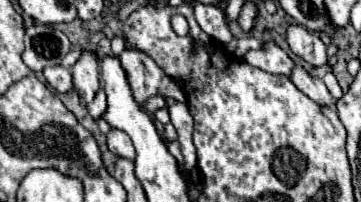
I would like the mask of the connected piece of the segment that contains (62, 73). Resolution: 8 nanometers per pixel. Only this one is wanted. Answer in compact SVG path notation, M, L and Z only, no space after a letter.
M52 66L52 68L44 70L42 74L44 74L46 82L48 82L48 84L50 84L50 86L52 86L56 92L60 92L60 94L66 94L66 92L74 90L74 86L72 86L72 74L70 74L70 70L66 70L66 68L62 68L62 66Z

